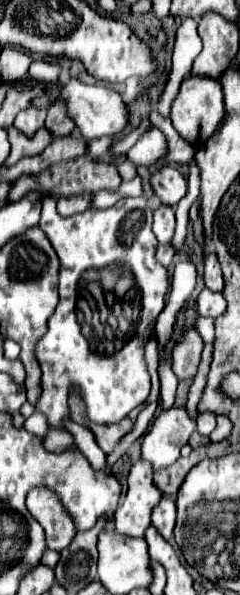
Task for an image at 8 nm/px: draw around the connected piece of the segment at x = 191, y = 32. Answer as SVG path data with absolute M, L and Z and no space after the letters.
M185 19L175 35L175 47L173 47L173 71L169 75L169 83L159 99L159 113L167 115L171 101L175 93L179 91L179 85L183 81L183 75L191 71L191 61L201 51L201 37L197 35L197 21Z

